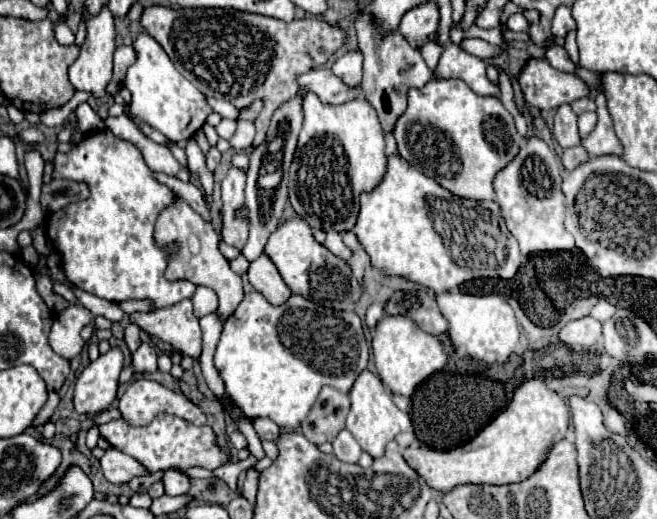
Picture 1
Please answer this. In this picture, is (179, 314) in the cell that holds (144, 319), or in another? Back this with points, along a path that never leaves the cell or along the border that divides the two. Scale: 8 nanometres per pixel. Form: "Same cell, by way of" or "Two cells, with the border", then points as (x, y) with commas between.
Same cell, by way of (161, 315)

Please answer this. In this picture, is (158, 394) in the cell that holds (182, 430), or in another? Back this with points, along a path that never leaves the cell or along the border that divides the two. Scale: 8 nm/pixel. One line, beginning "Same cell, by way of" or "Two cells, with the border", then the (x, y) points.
Two cells, with the border (121, 417), (125, 418), (133, 426), (146, 426), (160, 413), (173, 414), (173, 416), (178, 416), (199, 426), (206, 423)

